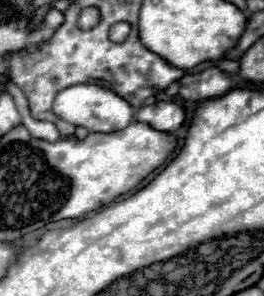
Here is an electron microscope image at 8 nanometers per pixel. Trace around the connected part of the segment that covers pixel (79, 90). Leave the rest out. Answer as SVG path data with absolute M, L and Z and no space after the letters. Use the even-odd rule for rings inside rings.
M73 85L73 87L63 89L55 97L53 111L63 121L69 121L73 125L85 127L87 131L99 131L99 133L111 133L111 131L125 129L133 121L133 113L135 113L135 109L123 97L99 85Z

